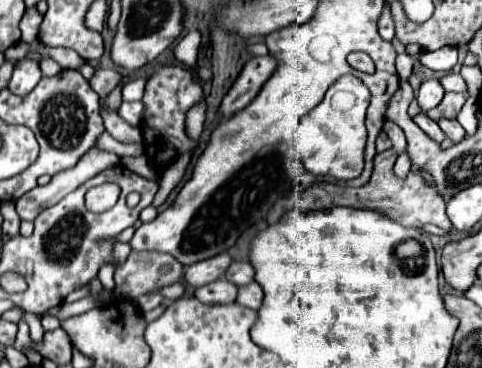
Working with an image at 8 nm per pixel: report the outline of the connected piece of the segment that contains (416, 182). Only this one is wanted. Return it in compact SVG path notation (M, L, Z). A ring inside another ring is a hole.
M393 149L377 153L373 159L373 175L367 185L355 189L355 187L337 187L331 183L317 183L315 187L309 187L303 191L303 211L323 211L333 207L353 207L353 209L373 209L383 213L395 223L401 223L405 227L421 227L423 223L433 223L441 229L451 229L451 221L445 213L445 201L439 197L439 193L425 185L419 173L409 173L407 179L397 179L393 175L393 163L397 155Z

